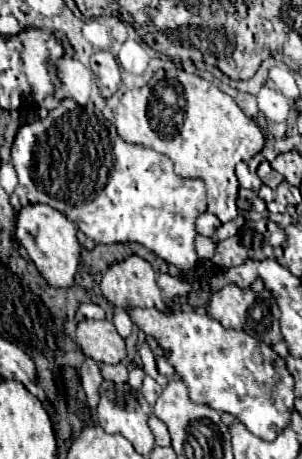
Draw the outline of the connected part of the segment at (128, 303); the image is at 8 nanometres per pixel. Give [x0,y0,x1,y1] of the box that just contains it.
[101,255,166,311]

